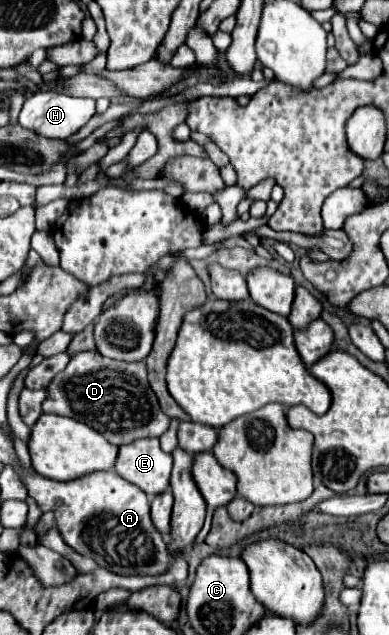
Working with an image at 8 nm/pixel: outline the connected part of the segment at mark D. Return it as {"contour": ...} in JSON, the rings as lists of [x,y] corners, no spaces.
{"contour":[[[82,351],[72,355],[68,367],[52,379],[46,391],[48,399],[42,405],[44,413],[64,415],[86,423],[116,447],[144,437],[160,437],[170,425],[170,417],[160,409],[160,403],[148,385],[146,365],[142,361],[120,363],[106,359],[98,351]]]}

